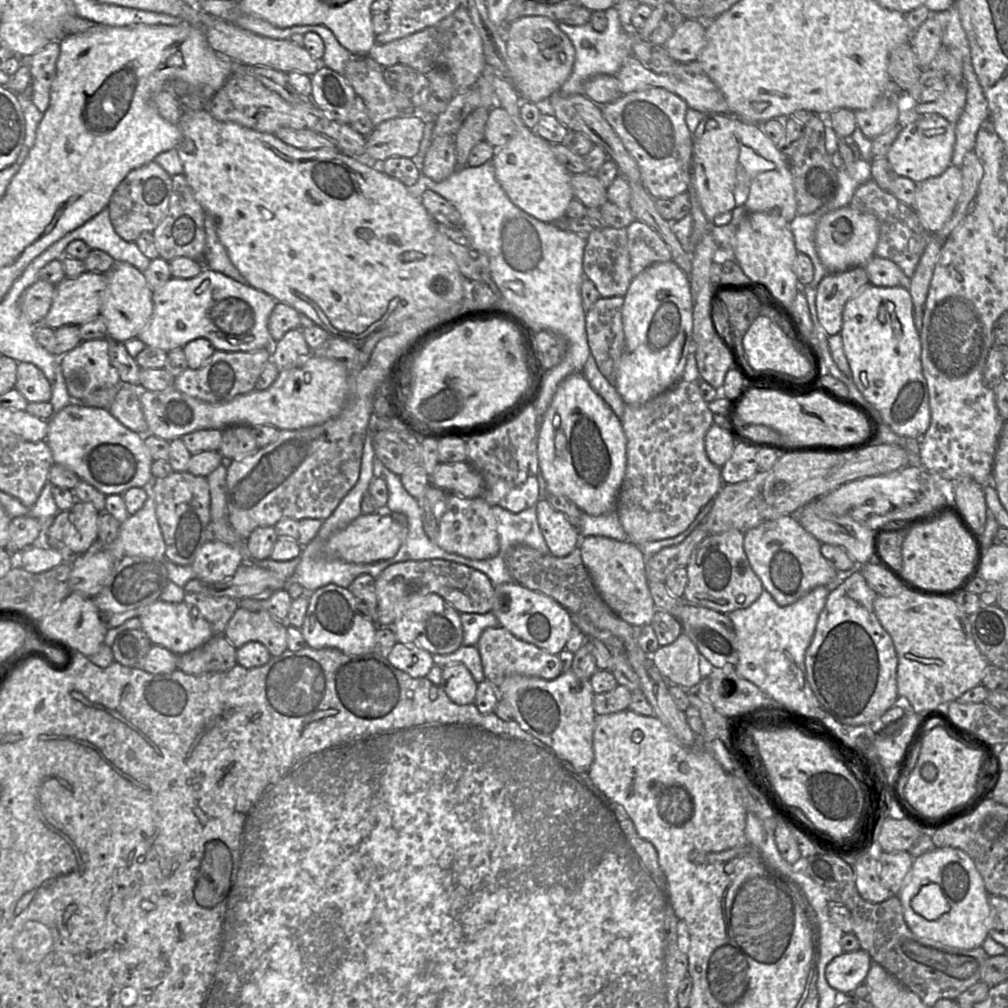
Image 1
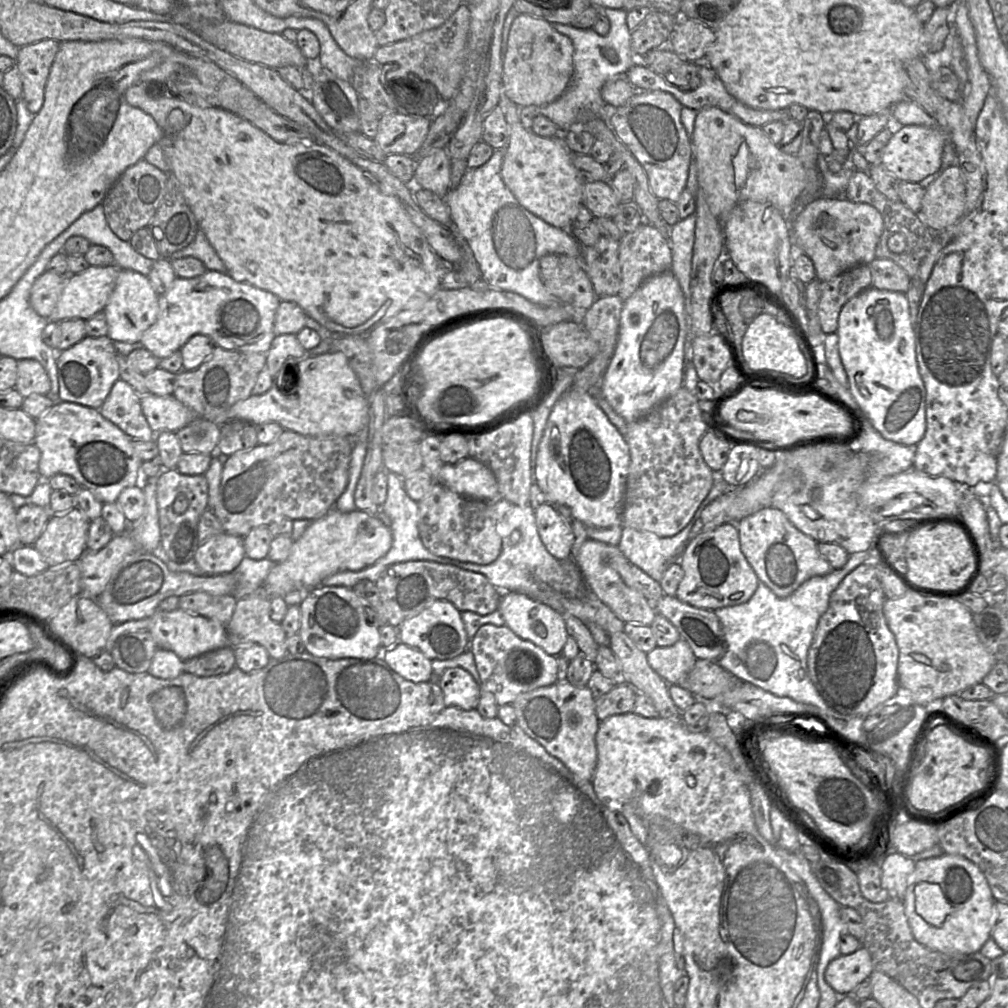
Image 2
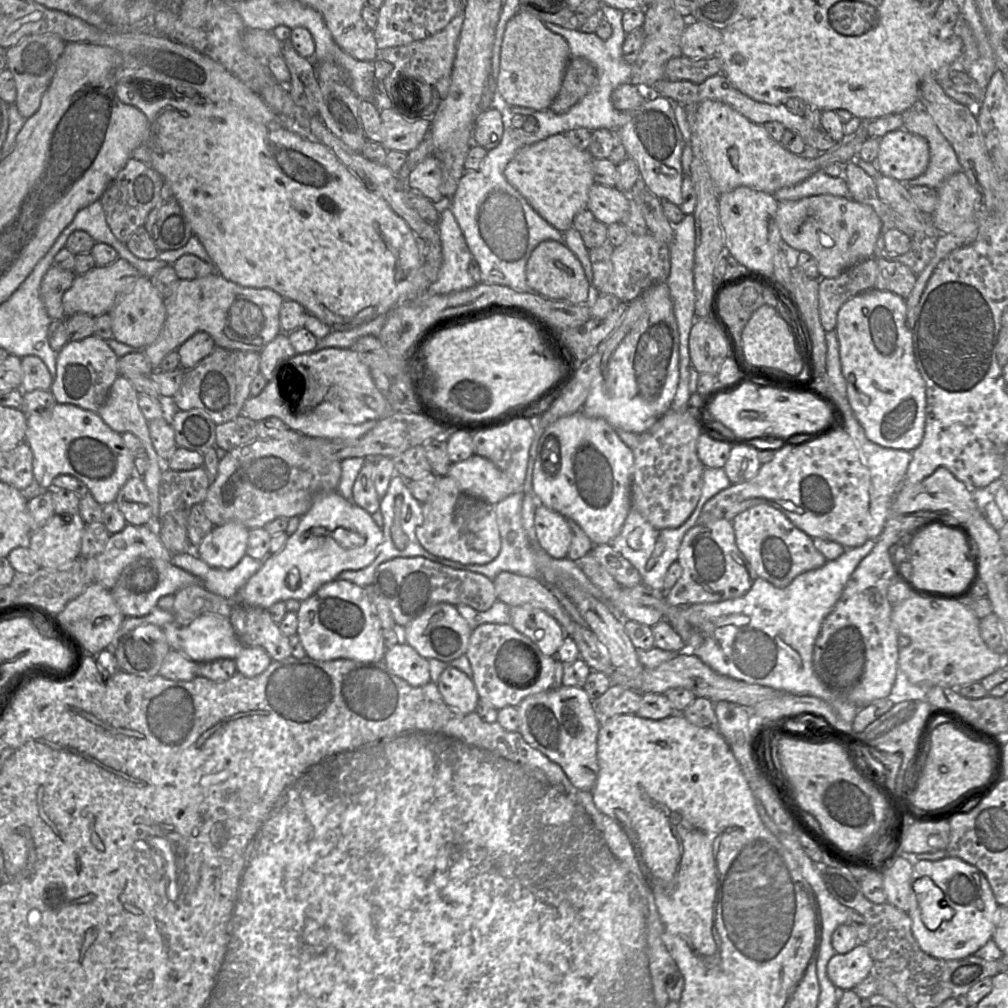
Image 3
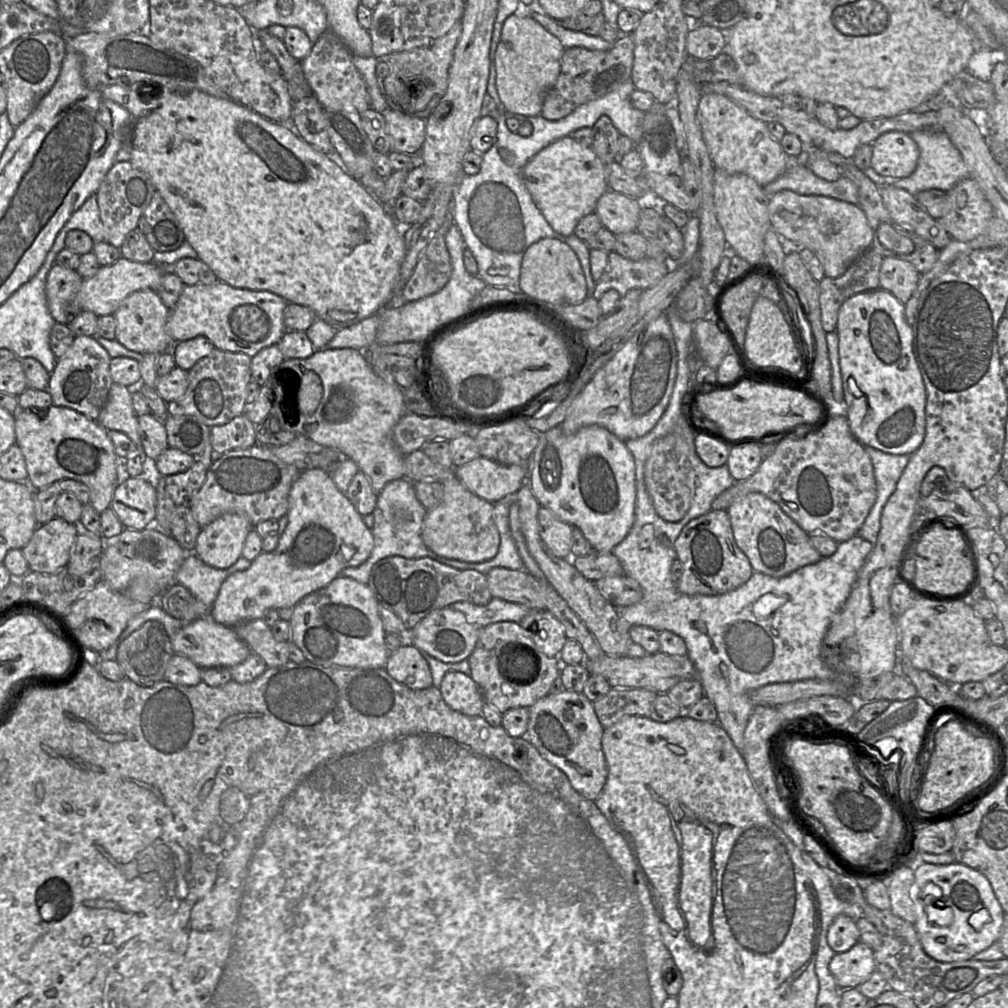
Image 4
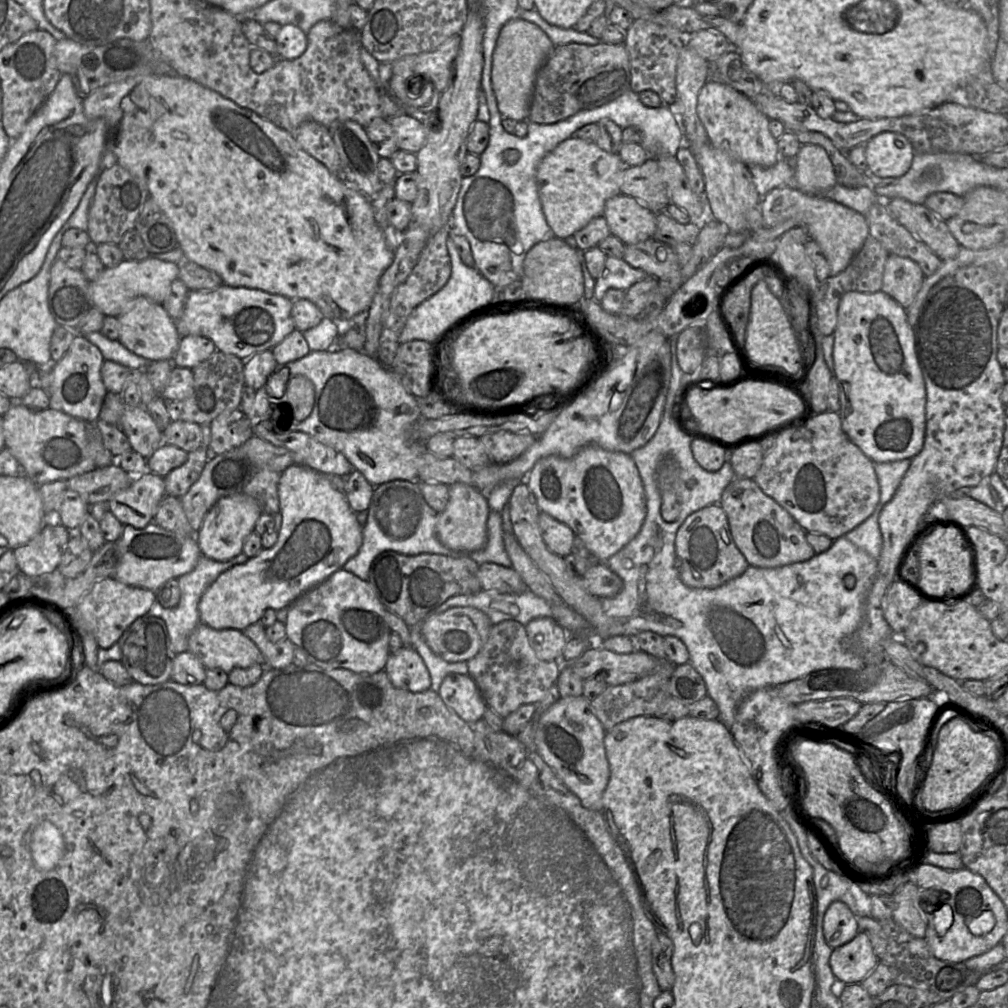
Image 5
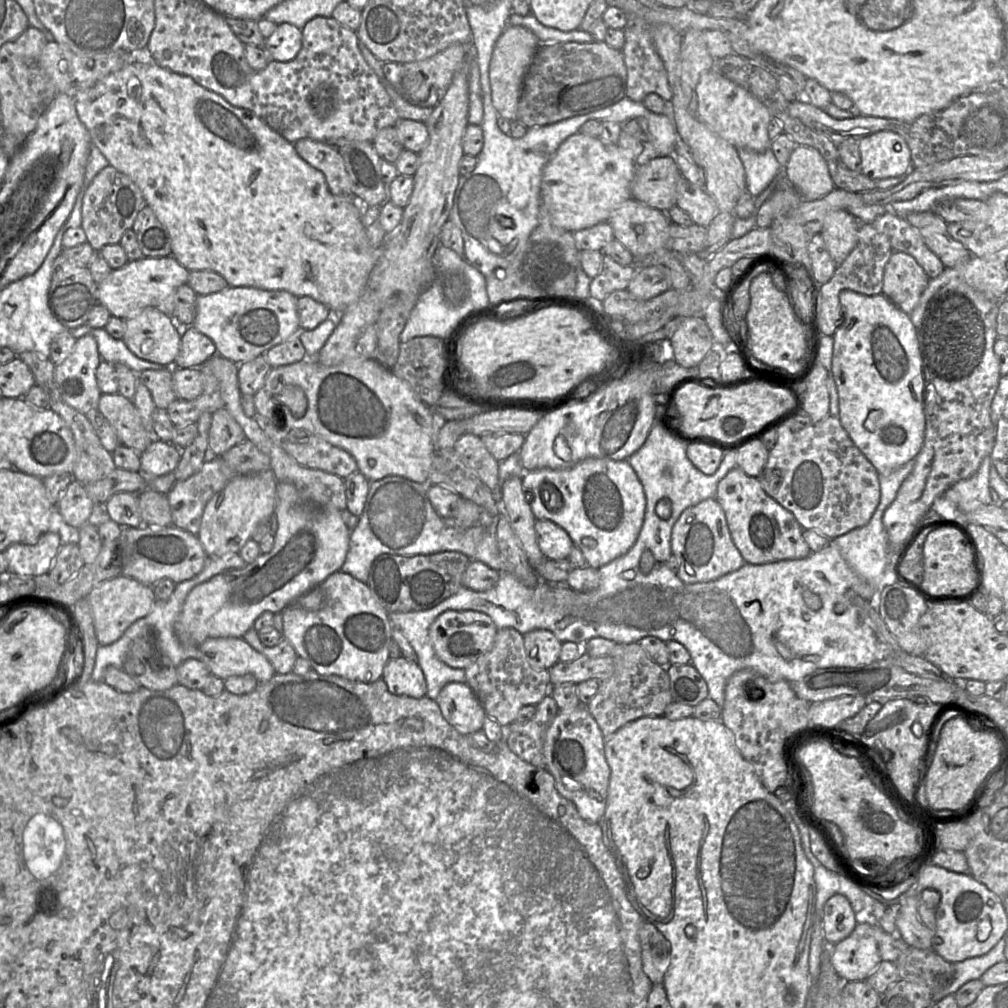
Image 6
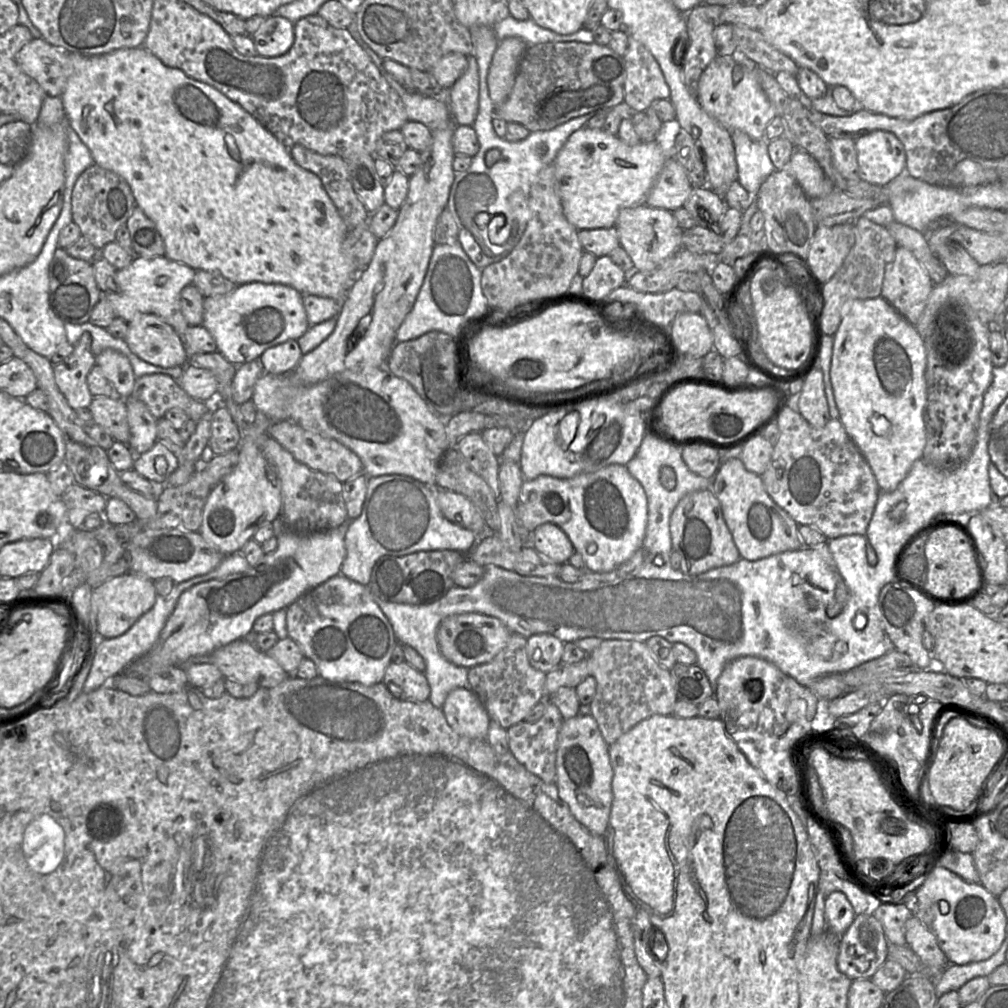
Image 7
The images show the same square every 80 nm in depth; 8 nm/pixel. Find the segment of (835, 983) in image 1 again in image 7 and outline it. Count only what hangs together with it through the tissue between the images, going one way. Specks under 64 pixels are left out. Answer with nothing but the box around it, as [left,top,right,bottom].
[837,915,888,981]

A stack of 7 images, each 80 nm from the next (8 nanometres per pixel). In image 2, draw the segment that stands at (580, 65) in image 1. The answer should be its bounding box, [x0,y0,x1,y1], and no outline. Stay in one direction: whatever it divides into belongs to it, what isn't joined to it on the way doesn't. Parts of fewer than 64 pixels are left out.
[538,9,637,131]

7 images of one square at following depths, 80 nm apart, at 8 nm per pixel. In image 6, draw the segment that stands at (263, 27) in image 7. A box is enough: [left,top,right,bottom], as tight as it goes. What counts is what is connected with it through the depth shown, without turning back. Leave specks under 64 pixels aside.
[264,23,302,62]

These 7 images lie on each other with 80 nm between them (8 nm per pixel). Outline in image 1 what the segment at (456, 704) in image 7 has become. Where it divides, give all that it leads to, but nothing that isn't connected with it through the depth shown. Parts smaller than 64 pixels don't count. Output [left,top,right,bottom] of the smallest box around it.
[439,663,477,704]

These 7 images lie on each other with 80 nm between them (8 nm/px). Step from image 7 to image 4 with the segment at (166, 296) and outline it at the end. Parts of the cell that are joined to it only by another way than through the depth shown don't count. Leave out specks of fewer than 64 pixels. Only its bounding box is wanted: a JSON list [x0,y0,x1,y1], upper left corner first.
[77,258,164,317]

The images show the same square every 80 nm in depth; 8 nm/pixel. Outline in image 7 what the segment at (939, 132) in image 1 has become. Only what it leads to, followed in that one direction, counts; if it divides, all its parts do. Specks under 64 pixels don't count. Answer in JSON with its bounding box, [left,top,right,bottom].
[855,130,906,186]

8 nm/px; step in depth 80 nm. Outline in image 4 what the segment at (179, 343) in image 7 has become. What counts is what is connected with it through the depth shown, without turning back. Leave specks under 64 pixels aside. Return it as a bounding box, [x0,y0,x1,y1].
[115,289,174,354]

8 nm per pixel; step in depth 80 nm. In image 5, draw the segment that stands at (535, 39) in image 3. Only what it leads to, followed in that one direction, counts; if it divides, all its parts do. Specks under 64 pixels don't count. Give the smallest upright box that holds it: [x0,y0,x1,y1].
[491,17,554,122]

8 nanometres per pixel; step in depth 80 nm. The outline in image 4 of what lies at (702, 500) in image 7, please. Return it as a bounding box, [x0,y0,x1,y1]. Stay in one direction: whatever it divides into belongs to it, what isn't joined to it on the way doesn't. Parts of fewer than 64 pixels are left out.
[674,510,754,595]

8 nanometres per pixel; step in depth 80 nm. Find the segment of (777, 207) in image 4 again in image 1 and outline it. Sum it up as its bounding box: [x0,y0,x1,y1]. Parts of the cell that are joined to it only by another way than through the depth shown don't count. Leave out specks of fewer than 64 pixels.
[815,207,880,273]

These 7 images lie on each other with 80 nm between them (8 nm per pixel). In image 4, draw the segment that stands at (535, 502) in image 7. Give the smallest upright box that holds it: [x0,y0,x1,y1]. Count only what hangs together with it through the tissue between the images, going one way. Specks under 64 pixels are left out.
[529,426,637,553]

